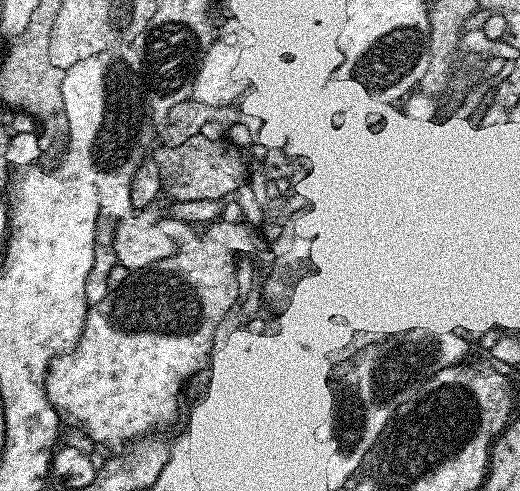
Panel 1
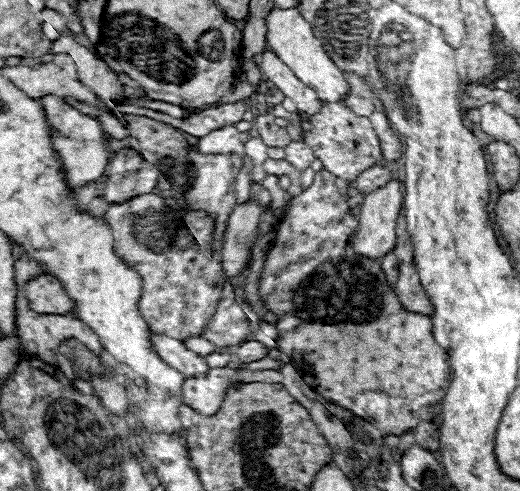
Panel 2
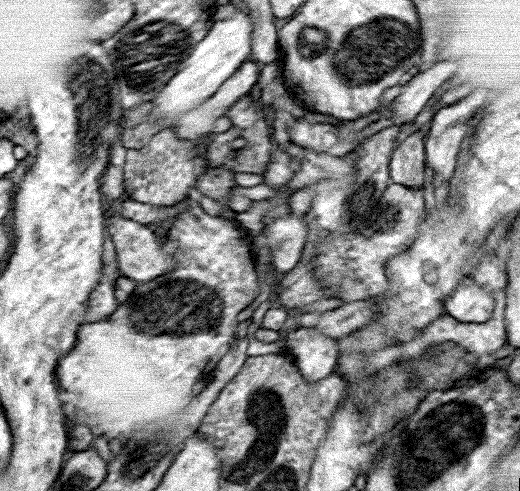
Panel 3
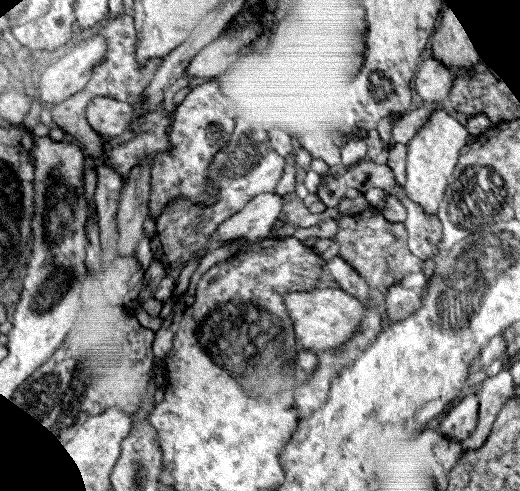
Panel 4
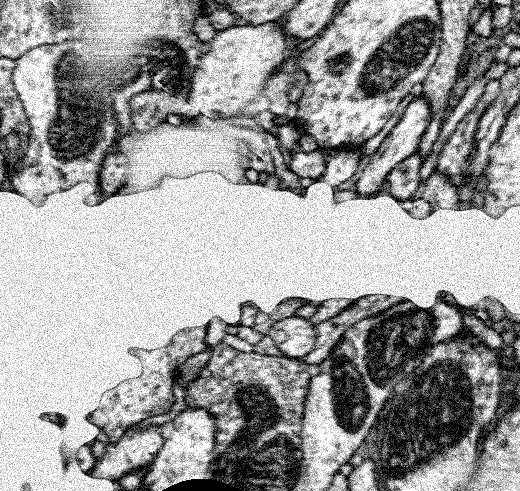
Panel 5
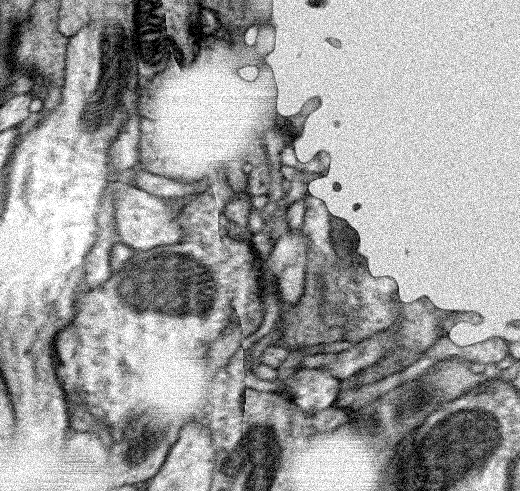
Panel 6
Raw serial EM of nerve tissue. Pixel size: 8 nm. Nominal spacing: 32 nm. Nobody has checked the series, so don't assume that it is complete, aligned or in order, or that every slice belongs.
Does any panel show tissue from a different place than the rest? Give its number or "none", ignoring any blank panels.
none

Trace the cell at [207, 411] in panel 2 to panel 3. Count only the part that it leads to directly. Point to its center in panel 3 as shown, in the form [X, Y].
[315, 355]

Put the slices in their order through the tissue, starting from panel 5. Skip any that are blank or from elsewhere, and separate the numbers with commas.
5, 1, 4, 6, 3, 2

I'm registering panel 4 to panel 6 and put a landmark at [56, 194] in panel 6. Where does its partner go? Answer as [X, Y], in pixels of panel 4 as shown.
[390, 388]

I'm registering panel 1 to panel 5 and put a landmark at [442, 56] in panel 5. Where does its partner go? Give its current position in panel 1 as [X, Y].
[436, 64]

